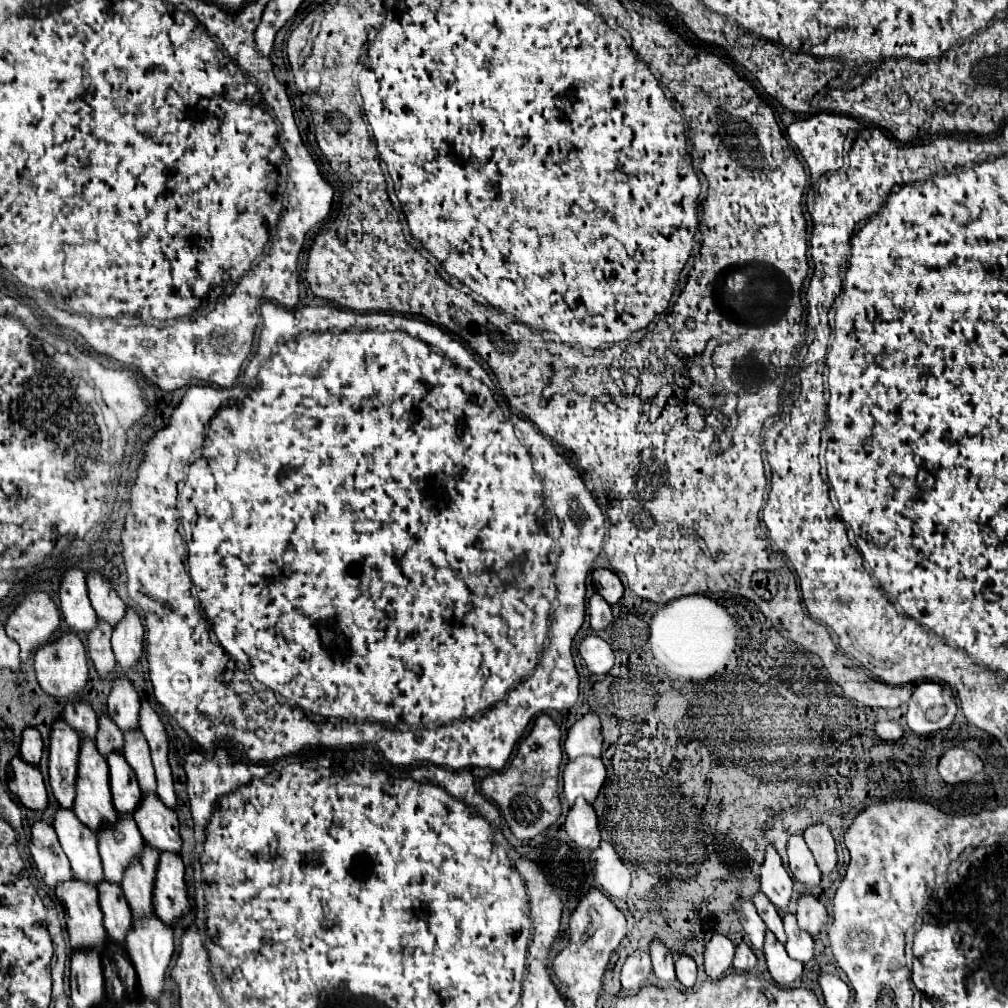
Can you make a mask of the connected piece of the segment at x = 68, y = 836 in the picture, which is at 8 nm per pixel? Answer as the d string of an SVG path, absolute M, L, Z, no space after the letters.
M60 808L54 818L54 830L60 838L64 854L70 860L74 878L98 886L104 880L104 872L94 832L90 832L84 824L78 824L74 812L64 812L64 808Z

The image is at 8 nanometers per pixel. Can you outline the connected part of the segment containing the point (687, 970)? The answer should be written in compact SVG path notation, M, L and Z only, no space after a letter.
M680 956L676 960L676 976L682 986L694 988L696 984L696 962L690 956Z

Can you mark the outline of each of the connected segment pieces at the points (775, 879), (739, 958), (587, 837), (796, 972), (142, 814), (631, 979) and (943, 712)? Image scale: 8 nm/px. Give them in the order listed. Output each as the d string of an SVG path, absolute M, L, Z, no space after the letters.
M768 846L766 852L766 860L762 864L760 870L760 890L770 898L770 902L778 908L778 910L786 910L792 898L792 878L786 872L786 868L782 866L782 860L778 856L778 852Z
M740 944L736 948L736 956L734 956L734 970L740 972L740 974L746 974L748 970L752 970L756 966L756 956L754 952L746 946L746 944Z
M578 800L578 804L574 804L574 808L566 816L566 834L582 850L598 848L598 844L600 844L598 818L590 804L586 804L582 800Z
M770 930L766 932L764 954L766 954L770 976L774 978L776 984L780 984L780 986L792 986L802 976L804 964L790 960L790 956L784 950L784 946L776 940L776 936Z
M154 796L154 800L142 800L142 808L138 808L138 816L134 816L134 820L150 848L180 854L182 838L178 834L178 816L176 812L170 812L158 796Z
M636 950L622 966L622 988L626 992L636 992L642 988L650 974L652 974L650 954Z
M922 682L914 688L908 702L906 720L912 732L930 734L948 728L956 716L956 698L950 686Z

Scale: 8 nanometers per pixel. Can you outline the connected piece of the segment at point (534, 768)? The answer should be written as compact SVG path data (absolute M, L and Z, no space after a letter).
M538 716L532 732L526 740L520 742L516 756L512 758L506 772L494 772L486 776L480 784L480 790L490 798L502 812L506 824L518 840L530 840L544 830L548 830L560 816L560 798L558 798L558 770L562 762L560 748L562 732L548 718Z

